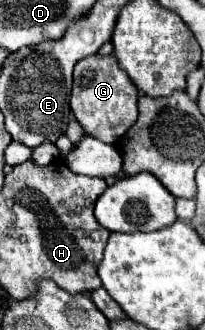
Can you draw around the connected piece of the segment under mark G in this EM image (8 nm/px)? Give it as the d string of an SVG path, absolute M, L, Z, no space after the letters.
M92 55L78 61L74 67L70 107L86 135L96 137L104 143L114 143L134 125L138 117L138 89L126 75L126 71L120 69L118 59L114 55L108 57Z

